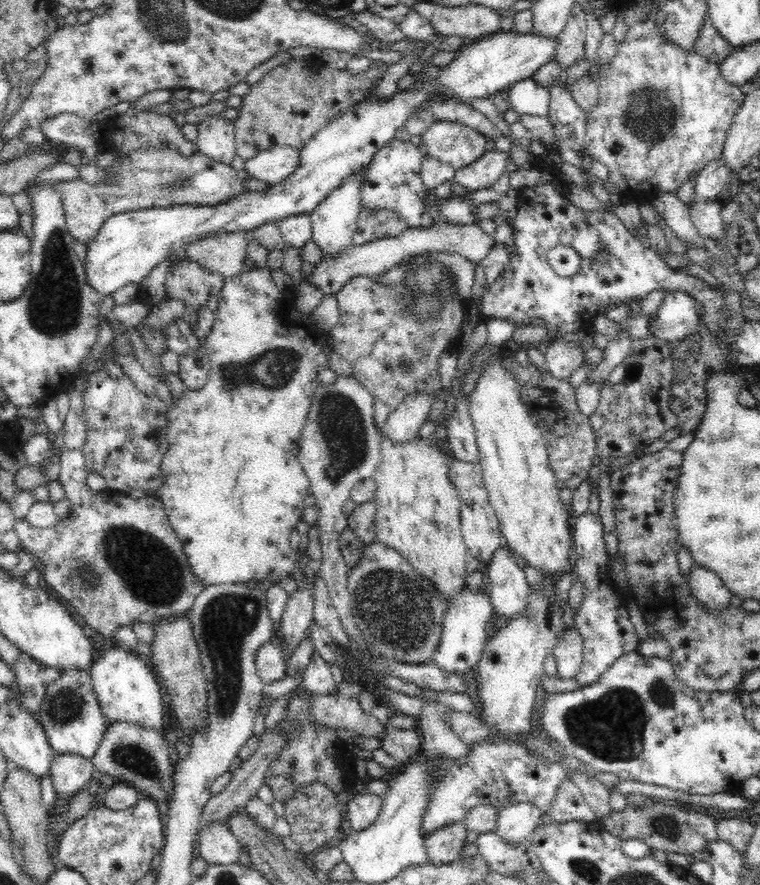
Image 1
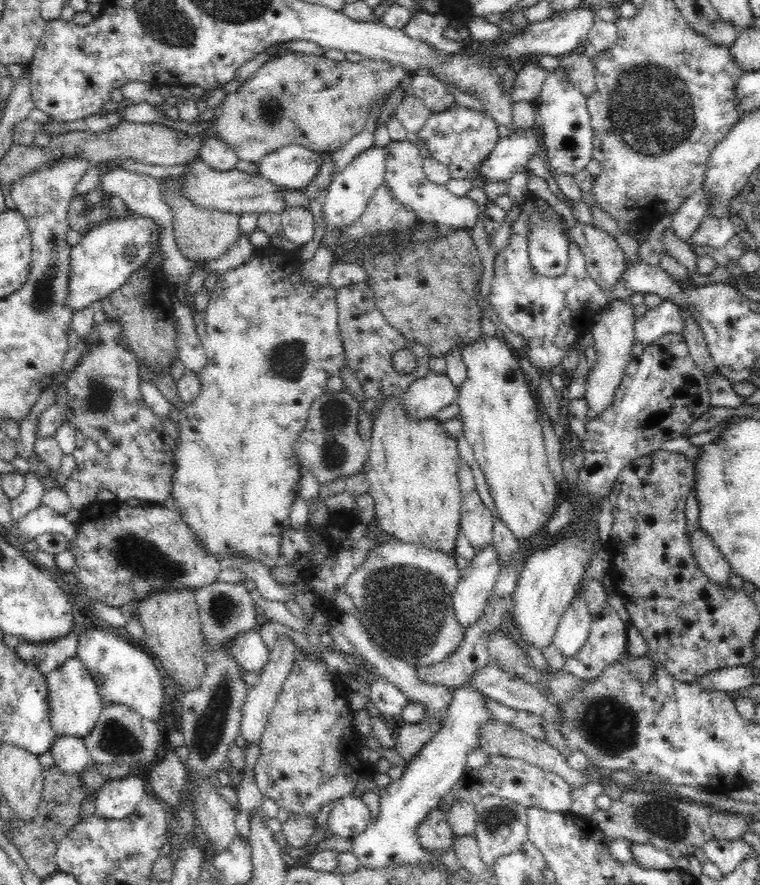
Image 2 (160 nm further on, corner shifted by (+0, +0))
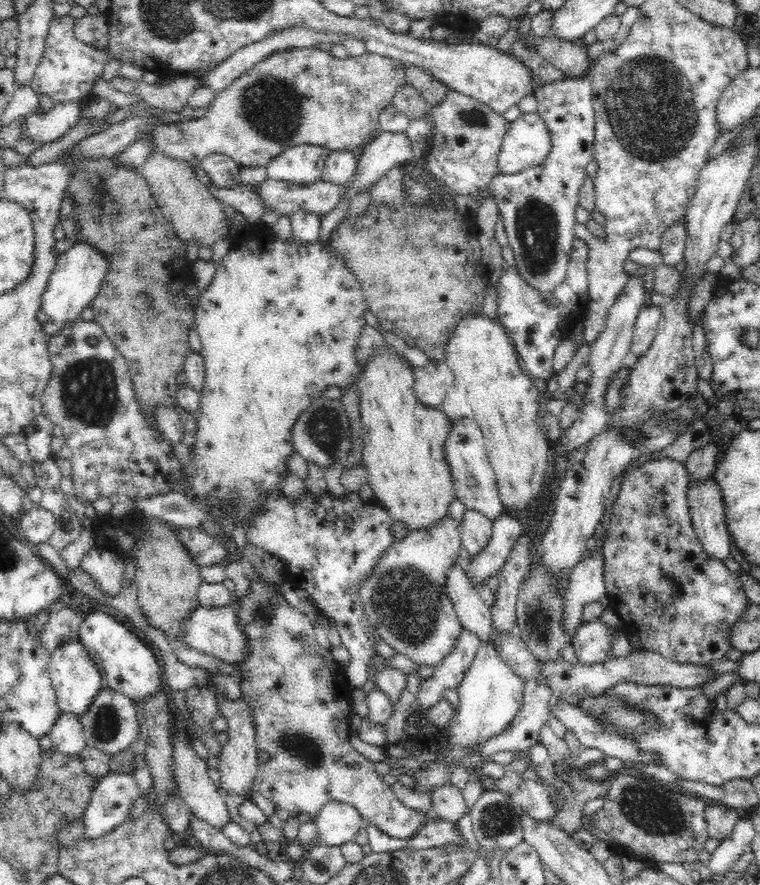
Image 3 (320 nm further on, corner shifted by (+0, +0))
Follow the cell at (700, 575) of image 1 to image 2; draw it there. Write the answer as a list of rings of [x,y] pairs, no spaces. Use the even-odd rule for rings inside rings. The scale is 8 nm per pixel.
[[[696,525],[690,537],[692,553],[698,561],[698,567],[710,577],[710,581],[718,585],[728,585],[728,575],[732,567],[716,547],[714,539],[708,537],[708,533],[700,529],[700,525]]]

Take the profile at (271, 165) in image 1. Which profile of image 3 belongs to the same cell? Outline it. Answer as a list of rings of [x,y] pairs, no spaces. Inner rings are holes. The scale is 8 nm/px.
[[[296,145],[272,158],[266,166],[271,180],[310,184],[317,182],[331,150],[314,145]]]

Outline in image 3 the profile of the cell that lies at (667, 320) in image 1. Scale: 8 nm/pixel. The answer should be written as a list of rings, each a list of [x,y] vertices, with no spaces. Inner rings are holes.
[[[651,304],[640,309],[637,320],[634,322],[632,340],[629,346],[630,354],[634,358],[640,358],[650,348],[656,336],[661,316],[662,310],[659,306]]]

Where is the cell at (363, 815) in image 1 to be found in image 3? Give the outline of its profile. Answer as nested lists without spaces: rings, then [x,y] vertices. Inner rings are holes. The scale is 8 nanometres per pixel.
[[[331,801],[320,810],[315,824],[315,843],[340,847],[345,842],[352,841],[365,822],[354,807]]]

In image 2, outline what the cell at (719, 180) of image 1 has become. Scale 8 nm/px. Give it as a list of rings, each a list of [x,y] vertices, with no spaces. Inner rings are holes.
[[[701,188],[675,211],[672,224],[670,224],[670,231],[684,243],[690,244],[692,234],[699,228],[701,221],[709,215],[708,204],[710,204],[710,201],[706,199],[706,193]]]

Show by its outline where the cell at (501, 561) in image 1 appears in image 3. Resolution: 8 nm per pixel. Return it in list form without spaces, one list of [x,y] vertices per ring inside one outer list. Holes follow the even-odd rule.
[[[456,419],[451,422],[450,430],[445,440],[444,454],[450,465],[452,482],[456,499],[460,500],[467,510],[476,510],[488,516],[494,522],[505,512],[504,505],[496,487],[496,475],[488,459],[488,451],[484,444],[484,435],[480,426],[472,419]]]

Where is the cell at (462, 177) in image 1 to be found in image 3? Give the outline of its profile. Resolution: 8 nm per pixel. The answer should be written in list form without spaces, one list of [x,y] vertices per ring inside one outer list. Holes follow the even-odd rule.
[[[537,112],[522,113],[509,124],[504,135],[498,169],[504,174],[518,174],[521,170],[540,166],[551,148],[551,134],[544,119]]]

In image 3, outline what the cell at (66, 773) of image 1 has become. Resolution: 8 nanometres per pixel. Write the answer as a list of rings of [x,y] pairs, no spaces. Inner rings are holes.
[[[59,714],[55,726],[52,726],[49,737],[53,741],[53,749],[58,749],[64,755],[78,755],[87,746],[81,721],[74,714]]]

